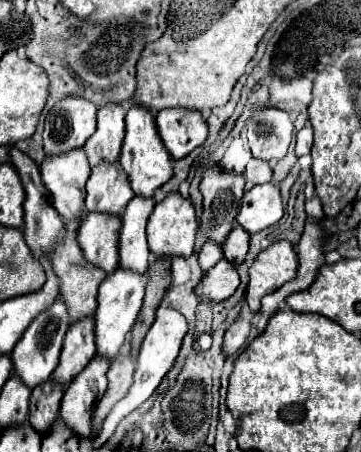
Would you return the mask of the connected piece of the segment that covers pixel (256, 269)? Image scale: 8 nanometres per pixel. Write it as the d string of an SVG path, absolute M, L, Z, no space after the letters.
M277 241L257 255L249 267L245 301L253 313L261 309L261 297L273 293L297 273L297 255L289 241Z

